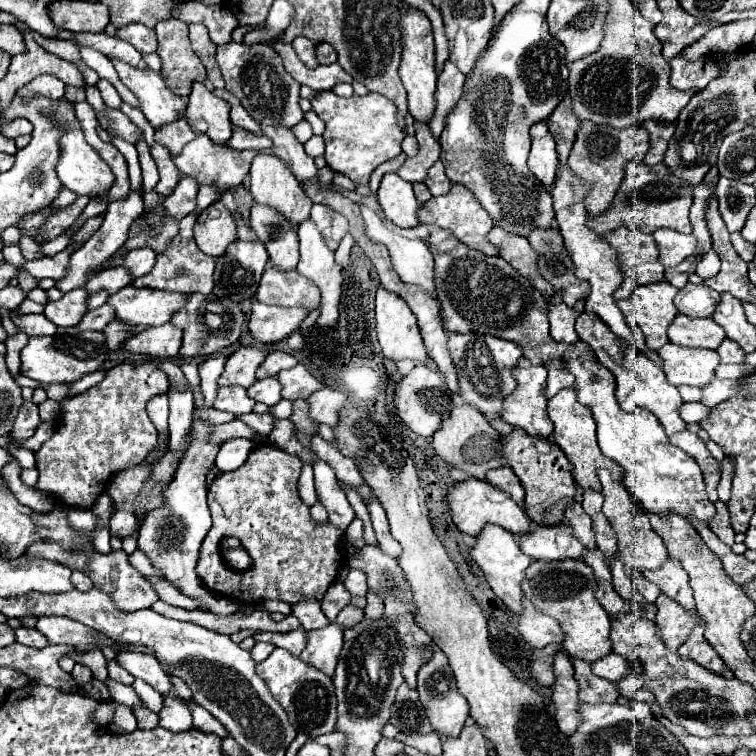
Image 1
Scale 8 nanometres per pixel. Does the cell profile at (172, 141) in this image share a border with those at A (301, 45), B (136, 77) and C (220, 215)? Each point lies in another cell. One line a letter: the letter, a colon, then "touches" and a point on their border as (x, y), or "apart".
A: apart
B: touches (170, 121)
C: apart

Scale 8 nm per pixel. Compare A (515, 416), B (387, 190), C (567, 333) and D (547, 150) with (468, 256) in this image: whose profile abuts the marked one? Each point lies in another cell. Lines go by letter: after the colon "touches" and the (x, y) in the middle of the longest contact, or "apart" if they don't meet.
A: touches (531, 361)
B: touches (409, 227)
C: touches (548, 327)
D: apart

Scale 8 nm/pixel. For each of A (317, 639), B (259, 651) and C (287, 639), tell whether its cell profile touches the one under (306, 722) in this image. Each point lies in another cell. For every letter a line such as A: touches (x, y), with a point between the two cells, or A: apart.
A: touches (315, 667)
B: touches (267, 657)
C: touches (288, 650)

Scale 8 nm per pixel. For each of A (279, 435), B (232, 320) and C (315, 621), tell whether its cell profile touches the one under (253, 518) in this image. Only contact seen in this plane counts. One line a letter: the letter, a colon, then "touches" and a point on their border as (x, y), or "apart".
A: touches (286, 451)
B: apart
C: touches (306, 597)

